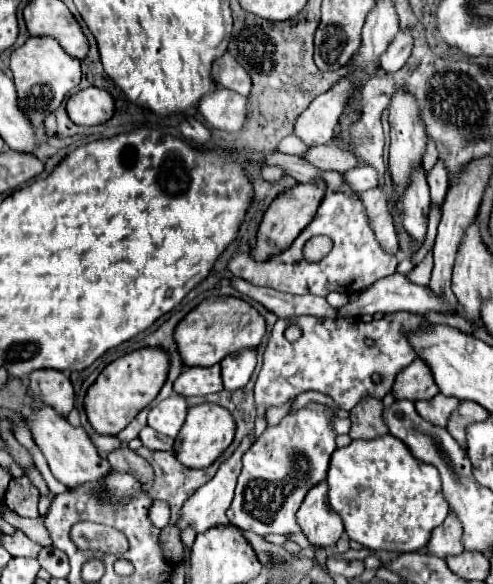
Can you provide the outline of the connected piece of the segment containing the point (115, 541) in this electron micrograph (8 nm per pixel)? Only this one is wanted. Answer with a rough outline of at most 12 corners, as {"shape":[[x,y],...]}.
{"shape":[[80,521],[71,539],[80,550],[124,553],[128,539],[92,521]]}

